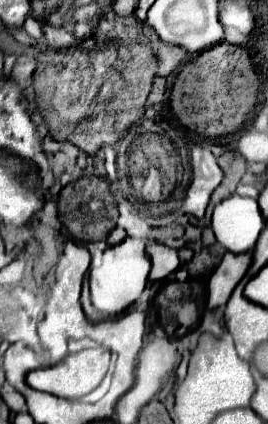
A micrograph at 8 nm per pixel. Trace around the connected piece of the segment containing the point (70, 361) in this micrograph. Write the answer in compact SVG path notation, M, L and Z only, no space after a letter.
M99 347L99 349L87 349L87 351L81 351L81 353L75 353L75 355L67 355L55 367L37 369L37 371L27 373L27 385L33 387L33 389L39 389L39 391L53 393L57 397L79 399L81 395L93 391L101 383L103 375L107 373L107 367L109 367L109 357L111 357L111 353L107 349L103 349L103 347Z

